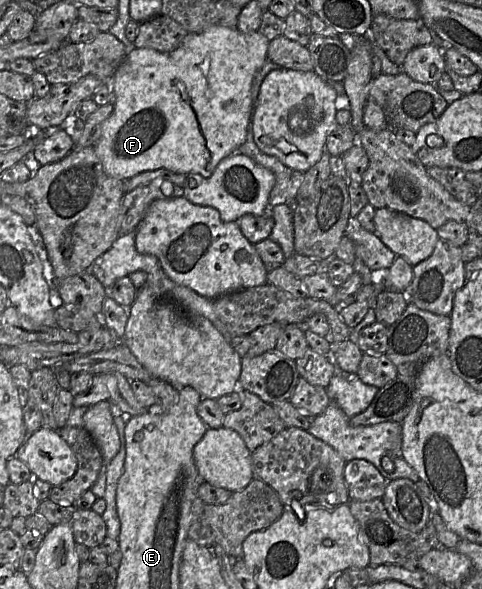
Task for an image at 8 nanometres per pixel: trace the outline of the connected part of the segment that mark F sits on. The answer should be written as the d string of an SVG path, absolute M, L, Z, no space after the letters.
M211 26L199 33L189 33L181 44L171 52L160 52L148 48L135 48L128 51L112 77L109 79L111 91L114 93L114 110L103 122L101 134L95 145L95 153L106 174L126 180L141 172L165 169L183 174L200 174L207 178L212 175L217 165L238 150L246 142L248 128L253 113L252 86L257 73L267 61L270 40L259 32L244 33L236 28Z

